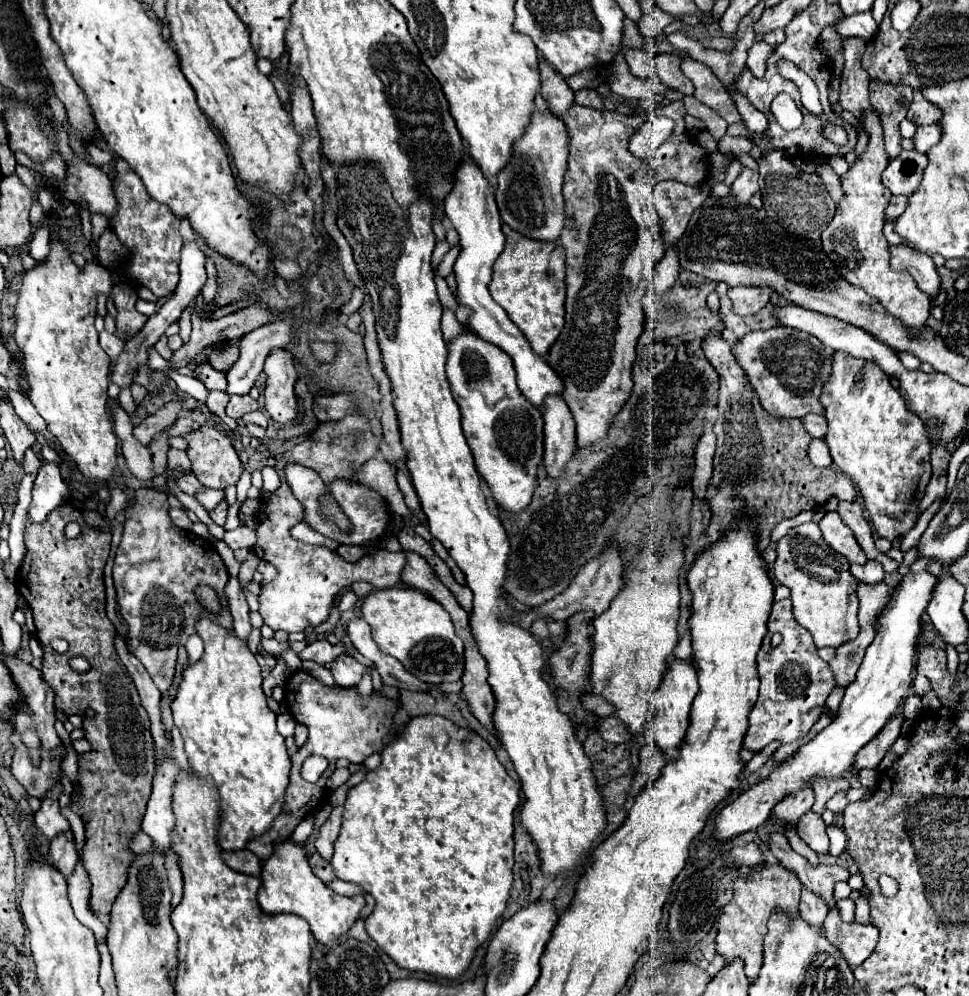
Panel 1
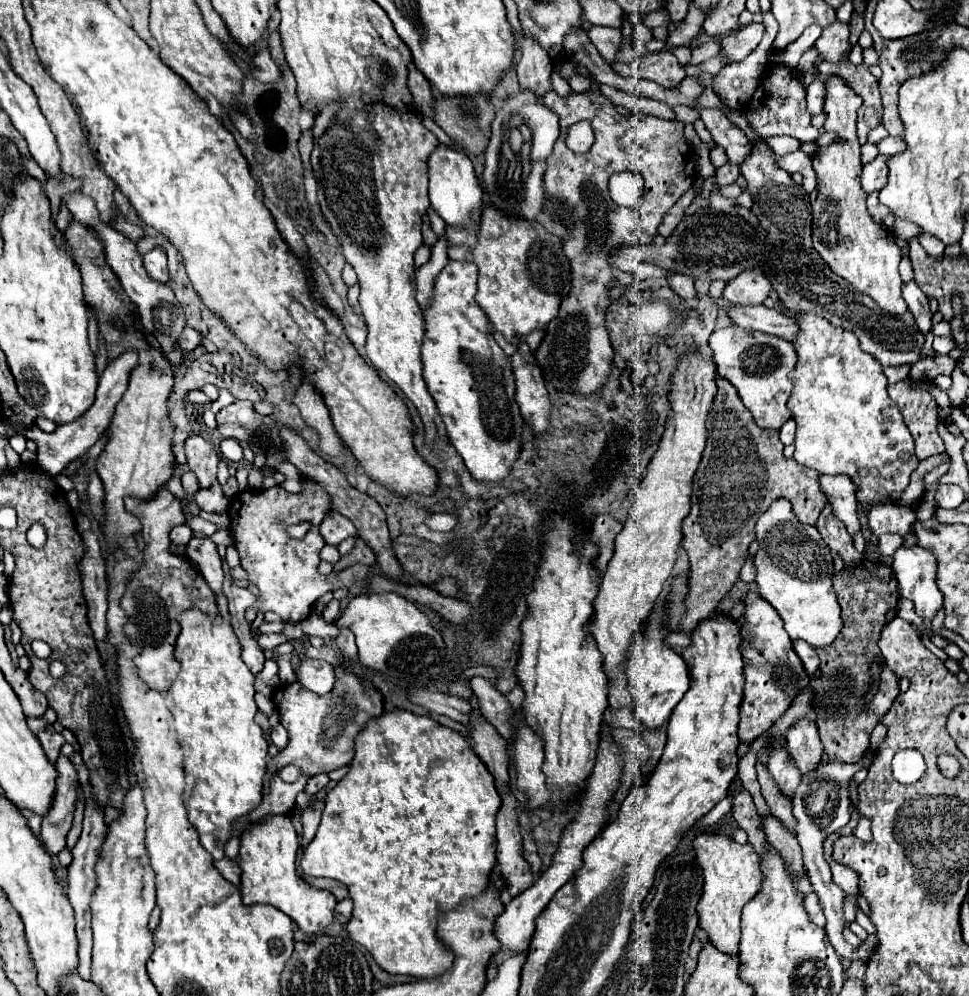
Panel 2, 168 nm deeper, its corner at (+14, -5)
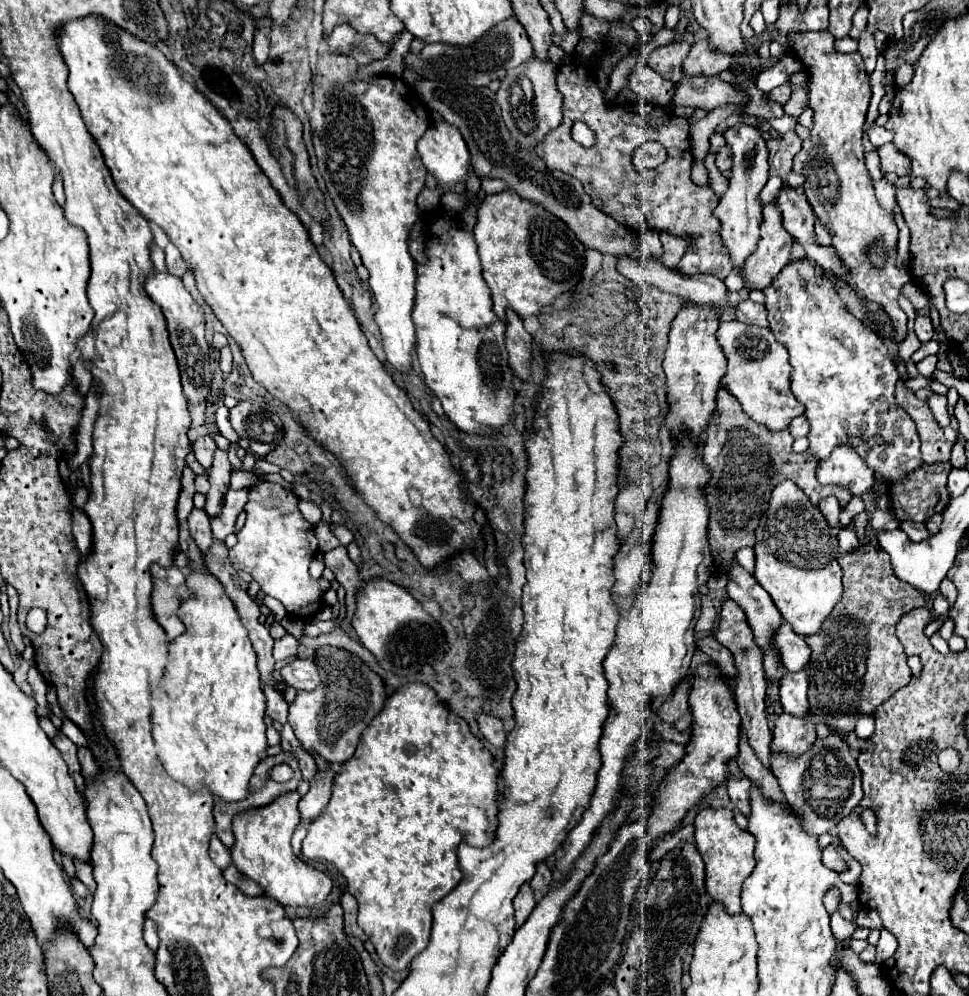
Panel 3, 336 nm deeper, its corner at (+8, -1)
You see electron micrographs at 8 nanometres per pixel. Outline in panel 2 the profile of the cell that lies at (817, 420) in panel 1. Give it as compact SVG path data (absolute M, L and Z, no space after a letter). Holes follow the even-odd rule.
M790 418L782 428L780 428L780 440L782 444L794 444L794 434L796 434L796 422L794 418Z

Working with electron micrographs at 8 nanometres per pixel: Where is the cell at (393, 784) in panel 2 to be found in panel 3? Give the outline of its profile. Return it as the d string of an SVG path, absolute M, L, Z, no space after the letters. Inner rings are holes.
M412 682L412 684L398 688L394 694L390 694L386 698L384 710L380 710L380 714L376 714L376 718L370 722L370 726L362 732L354 756L342 764L340 772L334 778L332 788L334 790L332 790L330 802L322 810L322 816L308 826L308 834L302 842L302 854L310 860L328 860L338 868L338 872L342 876L346 876L348 892L358 902L358 926L364 930L364 934L374 944L380 960L390 970L408 970L410 962L428 946L430 930L432 930L432 904L436 900L444 898L462 880L462 872L460 872L458 860L456 860L458 844L468 842L470 846L484 848L494 838L496 794L498 794L498 770L494 766L494 756L490 754L490 750L486 750L486 746L480 742L480 738L476 738L470 732L470 726L466 724L466 720L456 716L454 712L450 712L448 706L436 696L436 692L430 686L426 686L424 682Z

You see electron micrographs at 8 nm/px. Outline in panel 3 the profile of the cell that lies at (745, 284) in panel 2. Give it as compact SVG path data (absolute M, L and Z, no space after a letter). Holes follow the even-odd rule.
M774 202L764 206L764 222L760 226L760 234L762 234L762 238L758 242L758 250L746 260L744 274L742 274L742 280L748 290L764 290L766 286L770 286L770 282L778 276L782 266L790 262L790 250L794 244L794 238L782 226L780 210L774 206Z

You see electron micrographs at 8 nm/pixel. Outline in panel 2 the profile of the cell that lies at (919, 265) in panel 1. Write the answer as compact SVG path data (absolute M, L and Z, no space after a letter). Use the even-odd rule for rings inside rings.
M910 280L908 284L904 284L902 296L904 296L910 312L914 314L920 332L926 334L932 328L932 312L930 312L930 304L928 304L926 294L918 288L918 284L914 280Z

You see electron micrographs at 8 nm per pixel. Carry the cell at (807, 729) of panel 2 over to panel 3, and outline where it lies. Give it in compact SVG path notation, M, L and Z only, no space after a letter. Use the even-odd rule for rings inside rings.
M804 670L794 672L794 674L786 672L780 678L780 702L782 702L782 708L788 714L794 714L794 716L806 716L808 714L806 690L808 690L808 674Z

